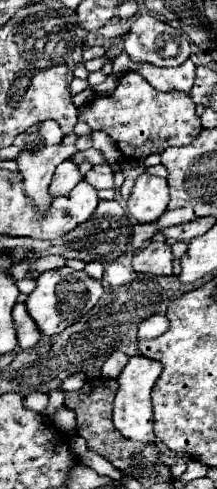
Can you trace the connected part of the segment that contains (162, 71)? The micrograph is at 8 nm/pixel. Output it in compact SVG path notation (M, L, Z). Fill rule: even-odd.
M188 59L180 67L154 67L154 65L136 65L130 63L132 71L138 71L152 87L158 91L182 91L190 93L194 85L194 63Z

